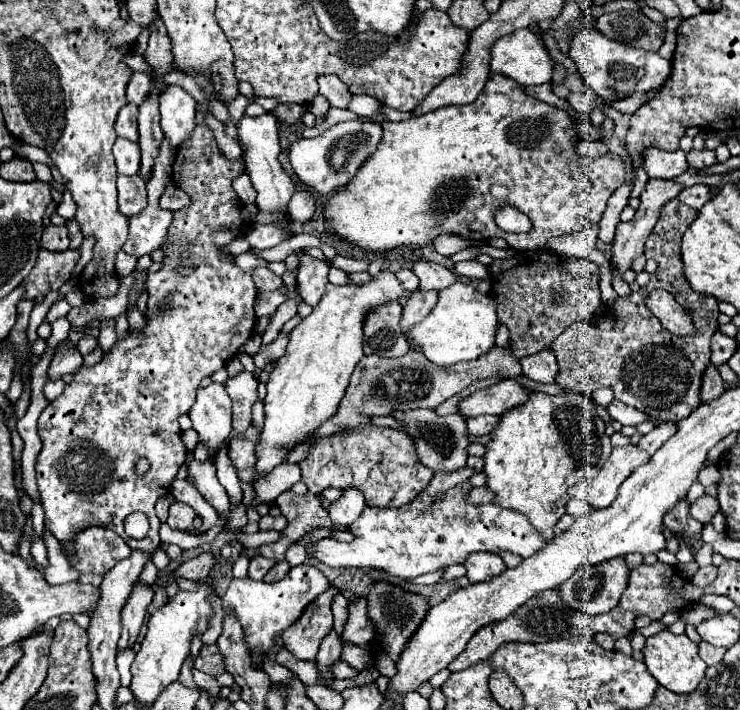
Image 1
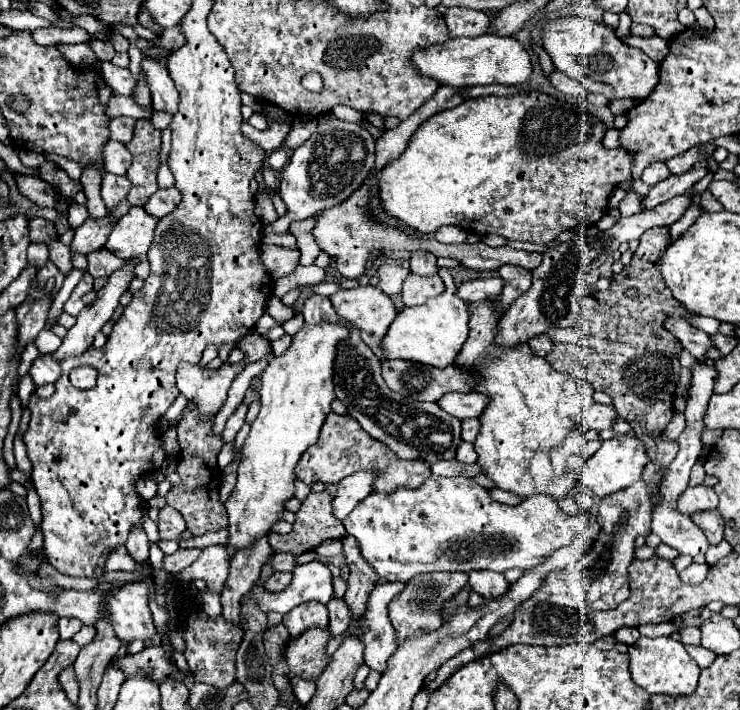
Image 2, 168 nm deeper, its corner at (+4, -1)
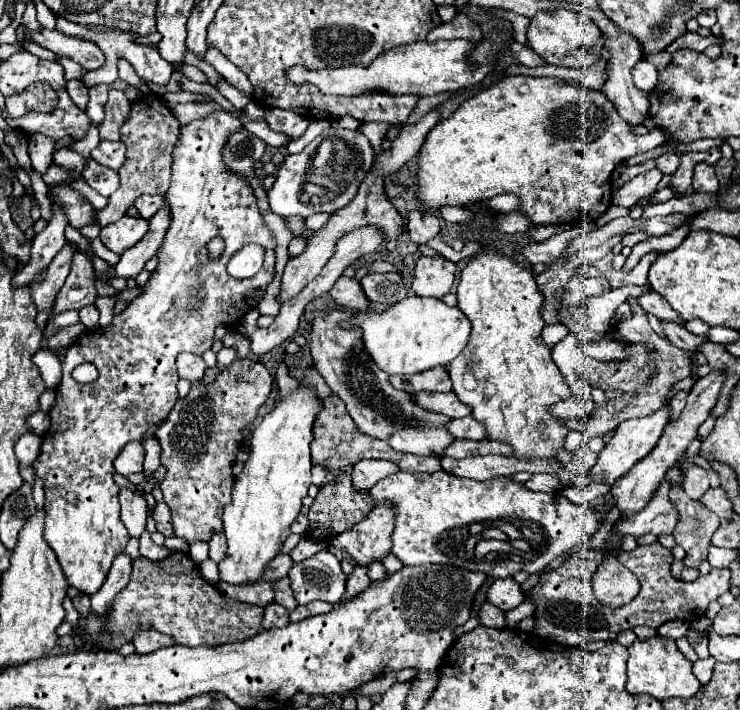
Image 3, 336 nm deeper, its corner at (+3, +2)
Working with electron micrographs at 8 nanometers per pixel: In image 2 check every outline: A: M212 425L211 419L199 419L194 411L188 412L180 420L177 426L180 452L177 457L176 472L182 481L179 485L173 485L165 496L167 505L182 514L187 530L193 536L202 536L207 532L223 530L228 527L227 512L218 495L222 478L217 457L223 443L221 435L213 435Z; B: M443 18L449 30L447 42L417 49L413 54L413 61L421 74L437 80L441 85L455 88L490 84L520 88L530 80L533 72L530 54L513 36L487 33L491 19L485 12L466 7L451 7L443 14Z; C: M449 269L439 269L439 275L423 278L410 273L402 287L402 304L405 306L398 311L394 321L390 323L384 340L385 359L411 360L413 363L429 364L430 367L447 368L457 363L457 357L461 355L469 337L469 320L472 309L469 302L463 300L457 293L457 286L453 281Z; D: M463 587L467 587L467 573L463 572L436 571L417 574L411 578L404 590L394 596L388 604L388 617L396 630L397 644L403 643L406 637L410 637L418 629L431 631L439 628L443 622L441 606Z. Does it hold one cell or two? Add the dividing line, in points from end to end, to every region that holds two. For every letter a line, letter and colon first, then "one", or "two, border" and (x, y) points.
A: one
B: two, border (486, 33), (473, 37), (460, 36), (449, 39)
C: two, border (439, 275), (444, 285), (440, 293), (419, 305), (404, 307)
D: one

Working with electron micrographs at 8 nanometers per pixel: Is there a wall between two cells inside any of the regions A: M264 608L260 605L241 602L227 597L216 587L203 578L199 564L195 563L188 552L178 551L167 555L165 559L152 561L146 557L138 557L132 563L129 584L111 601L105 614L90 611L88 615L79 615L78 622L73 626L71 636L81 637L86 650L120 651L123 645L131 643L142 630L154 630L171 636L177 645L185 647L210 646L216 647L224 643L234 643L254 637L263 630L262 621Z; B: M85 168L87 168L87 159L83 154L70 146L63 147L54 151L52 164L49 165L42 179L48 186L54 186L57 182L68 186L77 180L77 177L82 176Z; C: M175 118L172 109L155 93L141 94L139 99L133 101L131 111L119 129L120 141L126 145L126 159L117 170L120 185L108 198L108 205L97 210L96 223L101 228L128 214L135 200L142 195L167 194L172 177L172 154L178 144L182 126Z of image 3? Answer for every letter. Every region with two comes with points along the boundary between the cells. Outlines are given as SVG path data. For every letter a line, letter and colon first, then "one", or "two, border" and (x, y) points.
A: one
B: two, border (52, 164), (56, 164), (67, 174), (63, 183)
C: one

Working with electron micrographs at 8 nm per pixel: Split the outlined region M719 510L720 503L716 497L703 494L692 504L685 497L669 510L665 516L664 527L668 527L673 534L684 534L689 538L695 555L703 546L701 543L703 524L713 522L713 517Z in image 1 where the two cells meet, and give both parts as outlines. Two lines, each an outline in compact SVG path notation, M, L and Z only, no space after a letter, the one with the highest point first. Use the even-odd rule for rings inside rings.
M703 494L702 497L696 499L691 504L690 516L697 519L700 523L709 524L713 522L713 517L716 516L720 510L720 503L716 497Z
M686 497L683 498L665 516L664 527L668 527L673 534L684 534L686 538L689 538L693 546L693 554L695 555L703 546L701 543L703 523L700 523L697 519L693 519L690 516L690 509L690 501Z

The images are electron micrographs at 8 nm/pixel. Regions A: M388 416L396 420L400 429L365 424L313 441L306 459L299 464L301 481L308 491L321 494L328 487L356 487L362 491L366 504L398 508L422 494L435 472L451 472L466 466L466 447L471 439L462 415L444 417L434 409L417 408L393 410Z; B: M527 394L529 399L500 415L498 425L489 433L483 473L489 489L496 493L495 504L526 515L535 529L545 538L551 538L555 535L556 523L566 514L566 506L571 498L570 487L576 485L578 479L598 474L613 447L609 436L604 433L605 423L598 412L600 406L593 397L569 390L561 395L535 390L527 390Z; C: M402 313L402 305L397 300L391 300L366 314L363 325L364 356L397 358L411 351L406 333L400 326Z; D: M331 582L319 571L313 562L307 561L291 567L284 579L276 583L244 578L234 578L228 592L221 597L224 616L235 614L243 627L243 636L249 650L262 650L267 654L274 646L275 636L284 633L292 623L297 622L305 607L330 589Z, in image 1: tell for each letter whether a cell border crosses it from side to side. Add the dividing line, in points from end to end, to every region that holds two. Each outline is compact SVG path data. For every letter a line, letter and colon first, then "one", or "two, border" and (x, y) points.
A: two, border (400, 428), (412, 440), (418, 460), (434, 472)
B: one
C: one
D: one

